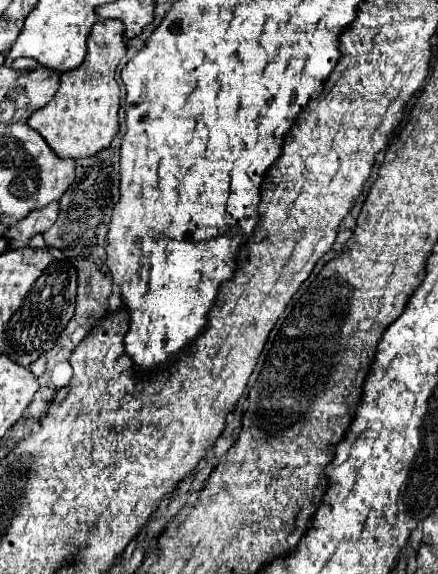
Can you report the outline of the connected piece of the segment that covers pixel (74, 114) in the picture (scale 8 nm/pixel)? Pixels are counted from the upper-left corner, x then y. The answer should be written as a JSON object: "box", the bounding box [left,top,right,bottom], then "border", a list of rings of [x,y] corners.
{"box":[28,19,126,159],"border":[[[114,19],[96,21],[88,35],[87,48],[84,63],[76,67],[76,71],[68,71],[68,75],[60,77],[60,89],[52,103],[32,113],[28,119],[28,125],[44,137],[60,159],[92,157],[106,149],[120,131],[120,87],[116,83],[116,67],[126,53],[124,25]]]}

